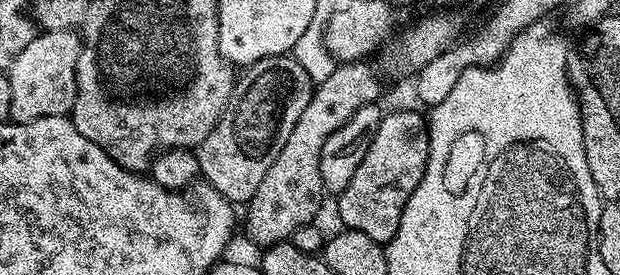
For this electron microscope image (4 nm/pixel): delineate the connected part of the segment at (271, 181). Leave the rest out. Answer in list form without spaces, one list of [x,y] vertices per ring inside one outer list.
[[[361,60],[336,64],[335,70],[315,85],[309,107],[305,107],[301,119],[297,119],[297,127],[293,127],[285,147],[281,147],[281,155],[273,159],[273,167],[265,171],[261,187],[257,187],[251,200],[246,202],[247,233],[259,247],[286,241],[302,225],[312,224],[319,205],[325,200],[319,166],[325,139],[329,139],[337,127],[345,127],[361,107],[380,100],[379,77],[374,67],[367,64],[371,63]]]

